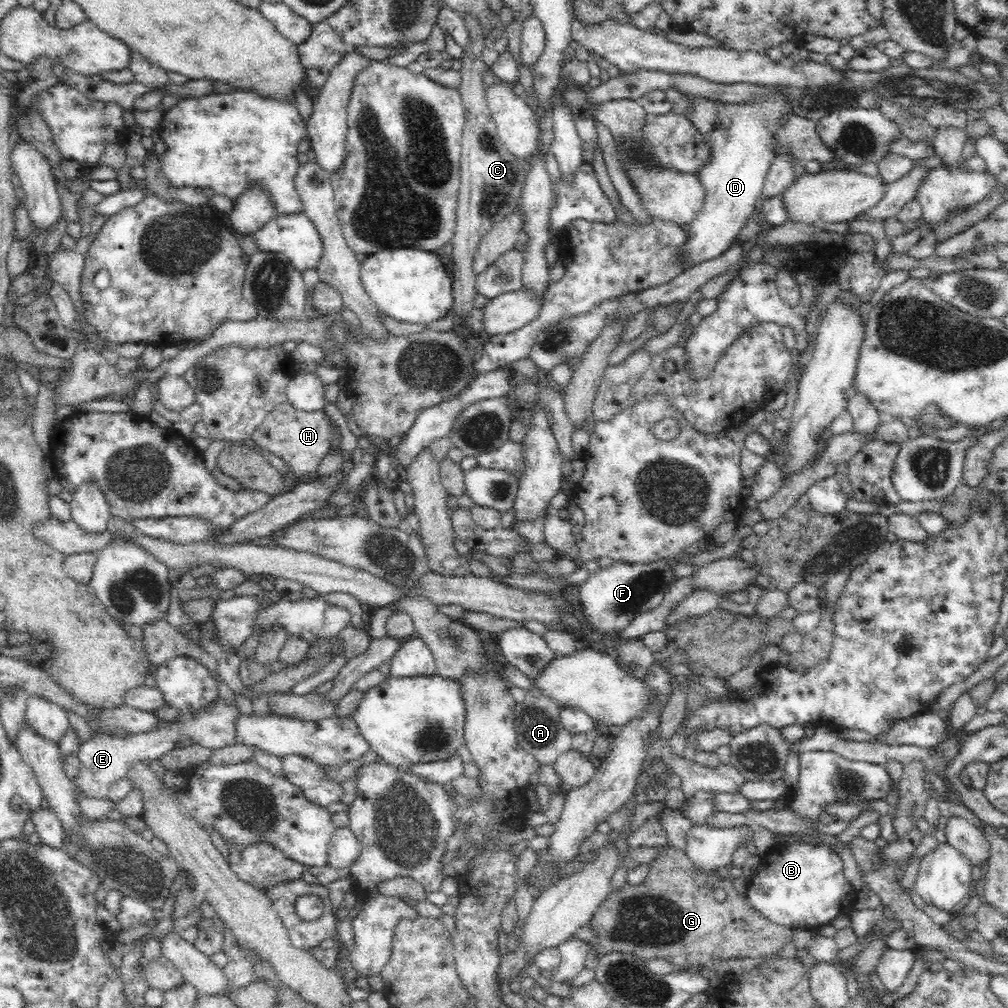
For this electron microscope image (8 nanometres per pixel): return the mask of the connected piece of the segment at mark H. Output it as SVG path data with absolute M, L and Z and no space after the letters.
M287 400L281 405L276 405L275 409L265 416L263 423L251 435L249 444L257 446L258 450L265 449L282 458L286 462L287 468L295 476L300 476L300 474L308 474L308 472L316 473L316 466L320 464L320 460L326 454L333 452L331 445L337 435L331 436L330 430L331 426L328 425L324 411L296 410L294 405Z

